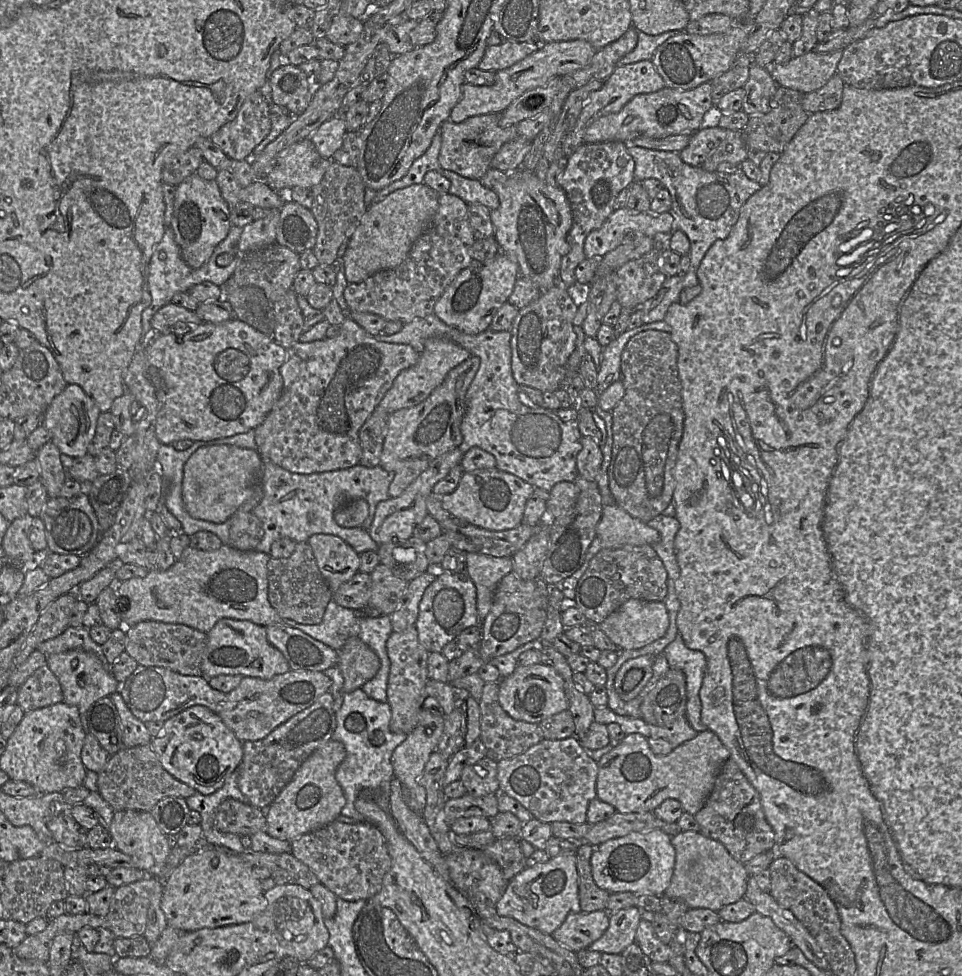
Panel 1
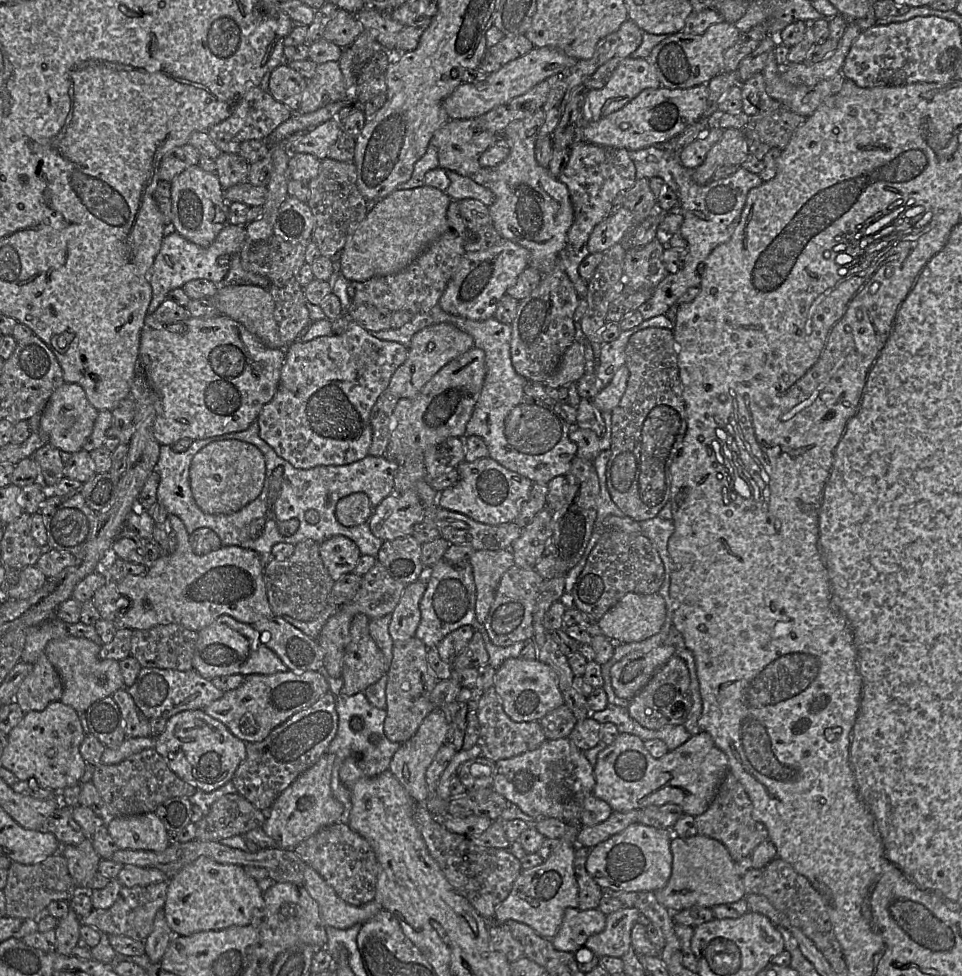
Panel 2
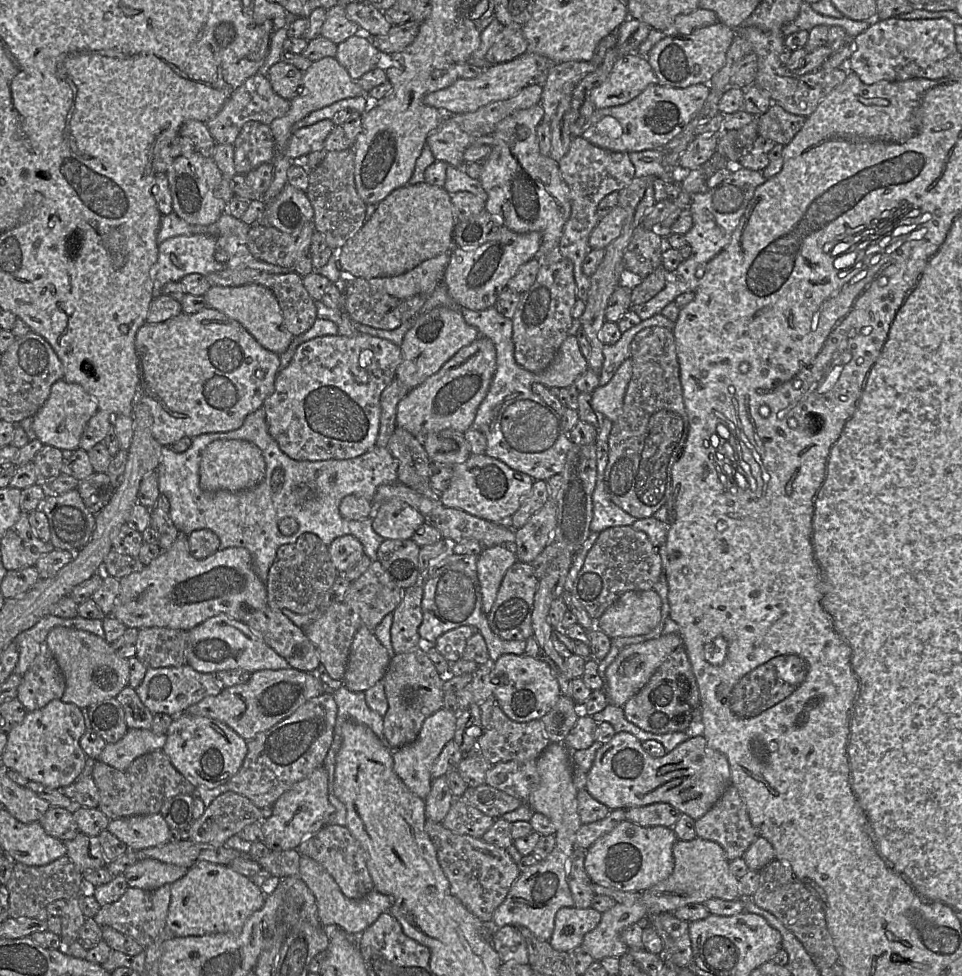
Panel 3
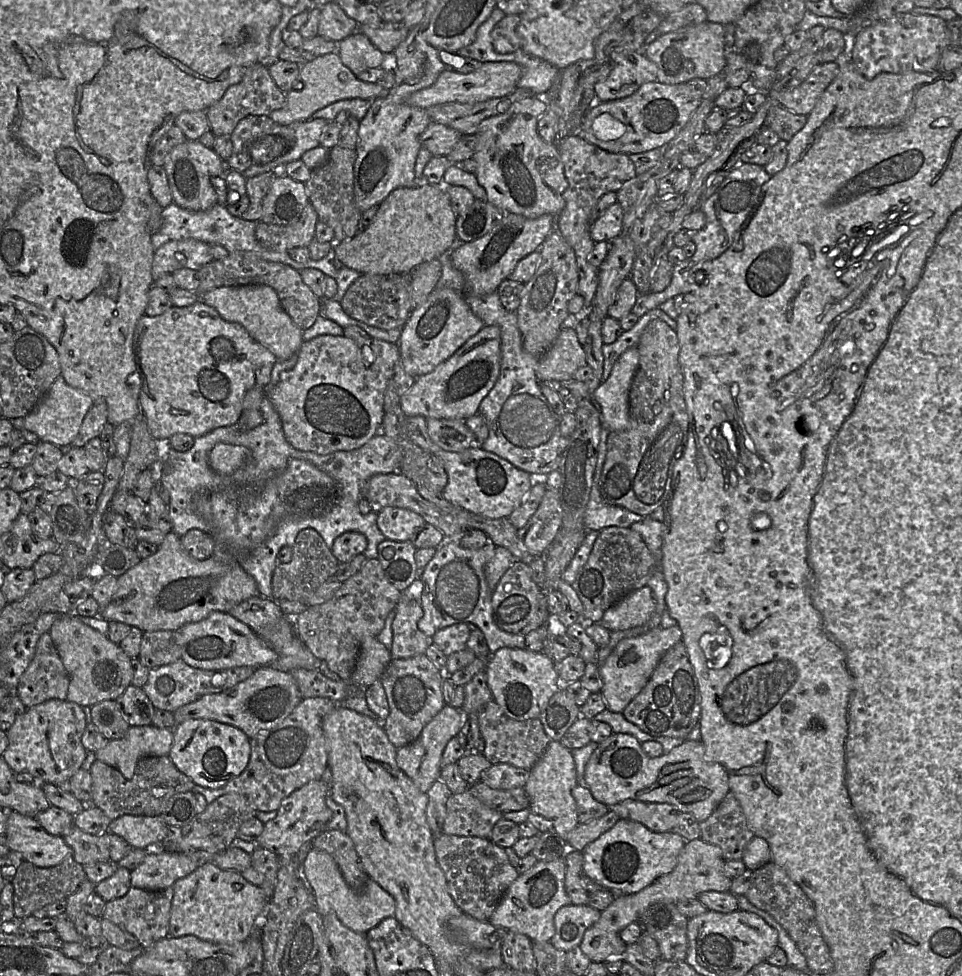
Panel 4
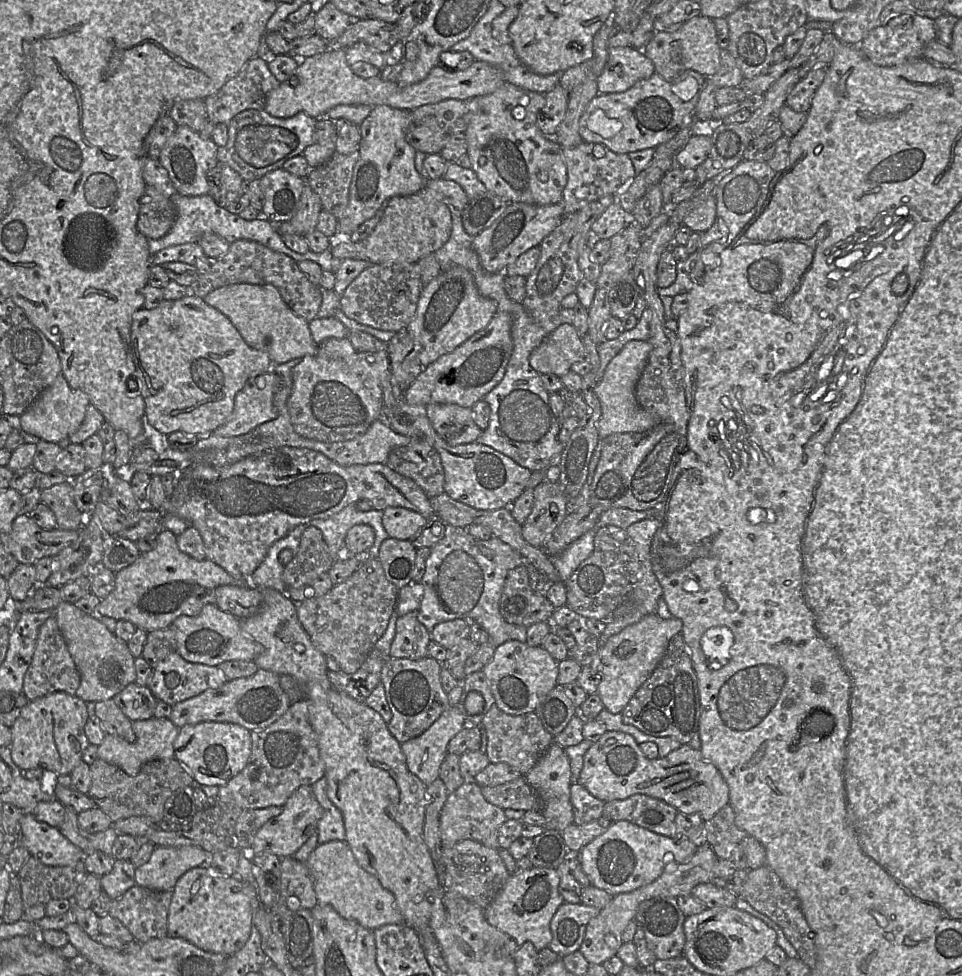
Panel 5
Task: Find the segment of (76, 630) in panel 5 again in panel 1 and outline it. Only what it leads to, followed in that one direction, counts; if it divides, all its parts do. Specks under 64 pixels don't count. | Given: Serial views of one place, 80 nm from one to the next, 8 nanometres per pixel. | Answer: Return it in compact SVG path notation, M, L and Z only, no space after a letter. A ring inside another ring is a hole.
M76 649L51 654L47 657L47 665L61 684L63 702L76 706L80 714L86 714L88 709L98 699L119 692L121 684L92 652Z

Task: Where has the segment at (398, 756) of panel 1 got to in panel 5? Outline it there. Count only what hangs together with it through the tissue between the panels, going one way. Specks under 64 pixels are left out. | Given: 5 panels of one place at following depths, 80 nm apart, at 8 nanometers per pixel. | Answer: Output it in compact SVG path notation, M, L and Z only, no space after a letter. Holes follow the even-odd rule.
M450 706L421 735L402 743L401 750L409 771L430 786L439 778L449 741L466 726L459 709Z

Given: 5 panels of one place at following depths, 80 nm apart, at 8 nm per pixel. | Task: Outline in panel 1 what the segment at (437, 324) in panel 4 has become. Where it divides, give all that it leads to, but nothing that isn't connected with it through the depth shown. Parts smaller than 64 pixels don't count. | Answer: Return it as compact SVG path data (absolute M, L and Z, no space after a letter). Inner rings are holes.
M437 337L427 339L417 363L398 374L379 403L379 407L391 414L397 410L420 404L444 381L451 369L470 356L471 353L468 350L450 340Z

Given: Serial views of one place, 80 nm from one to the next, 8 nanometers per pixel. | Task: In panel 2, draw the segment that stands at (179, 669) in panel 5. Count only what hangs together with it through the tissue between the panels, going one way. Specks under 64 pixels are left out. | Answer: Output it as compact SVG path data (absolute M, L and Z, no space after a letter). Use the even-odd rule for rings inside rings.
M142 667L134 684L127 688L136 707L148 719L165 718L194 709L204 709L220 699L225 692L216 688L211 680L203 678L195 669L179 671L174 669Z

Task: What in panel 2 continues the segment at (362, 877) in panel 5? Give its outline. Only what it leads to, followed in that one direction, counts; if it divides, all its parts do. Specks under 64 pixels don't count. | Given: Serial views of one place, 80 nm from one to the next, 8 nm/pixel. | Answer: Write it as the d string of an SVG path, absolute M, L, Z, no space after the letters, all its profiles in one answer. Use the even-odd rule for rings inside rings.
M311 867L304 871L305 888L318 903L324 926L348 929L363 924L383 908L372 900L361 906L352 906L343 901L335 890Z

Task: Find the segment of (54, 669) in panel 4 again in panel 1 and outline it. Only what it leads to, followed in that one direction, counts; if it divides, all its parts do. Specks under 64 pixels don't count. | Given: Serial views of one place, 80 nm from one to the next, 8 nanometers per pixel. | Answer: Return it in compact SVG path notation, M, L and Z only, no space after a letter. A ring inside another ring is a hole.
M43 665L18 688L17 704L25 713L63 702L61 684L48 665Z

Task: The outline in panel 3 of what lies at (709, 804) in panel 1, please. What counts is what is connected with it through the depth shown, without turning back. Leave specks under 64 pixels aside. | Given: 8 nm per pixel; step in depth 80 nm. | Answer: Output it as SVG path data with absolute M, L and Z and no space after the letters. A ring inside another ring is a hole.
M732 784L726 788L713 807L696 820L695 829L697 837L720 844L729 861L743 858L750 845L759 837L758 831L752 825L745 802L738 789Z

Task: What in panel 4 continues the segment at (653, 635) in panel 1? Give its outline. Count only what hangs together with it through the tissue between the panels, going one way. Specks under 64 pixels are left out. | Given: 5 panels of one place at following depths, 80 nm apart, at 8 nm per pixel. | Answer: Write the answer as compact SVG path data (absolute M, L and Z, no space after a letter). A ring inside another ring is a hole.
M644 586L631 591L608 608L600 623L610 631L640 626L648 621L655 606L653 591Z

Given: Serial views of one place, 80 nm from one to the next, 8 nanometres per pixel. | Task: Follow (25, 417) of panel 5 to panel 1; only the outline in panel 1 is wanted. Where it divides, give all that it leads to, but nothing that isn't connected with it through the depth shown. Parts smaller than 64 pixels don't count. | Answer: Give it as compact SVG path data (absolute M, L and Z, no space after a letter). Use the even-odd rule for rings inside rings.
M67 384L42 414L42 425L52 434L51 441L60 453L72 458L87 454L88 445L93 440L101 411L95 401L77 384Z

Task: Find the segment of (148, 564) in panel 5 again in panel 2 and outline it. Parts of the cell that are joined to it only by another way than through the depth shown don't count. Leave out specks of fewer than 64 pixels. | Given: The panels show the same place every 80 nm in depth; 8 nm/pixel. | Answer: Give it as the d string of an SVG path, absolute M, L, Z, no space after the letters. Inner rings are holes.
M169 514L167 519L170 532L176 534L177 547L172 553L158 557L144 574L128 575L117 582L121 594L118 627L141 630L178 624L199 632L221 615L229 615L250 625L274 616L268 602L264 566L257 552L239 546L221 546L198 555L191 547L181 519L173 514Z

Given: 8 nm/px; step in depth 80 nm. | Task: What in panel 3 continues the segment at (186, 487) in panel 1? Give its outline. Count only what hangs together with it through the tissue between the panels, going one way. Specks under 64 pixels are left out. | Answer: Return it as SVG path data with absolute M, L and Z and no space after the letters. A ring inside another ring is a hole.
M215 440L201 453L199 484L204 491L241 491L257 486L265 475L265 461L261 450L245 440Z

